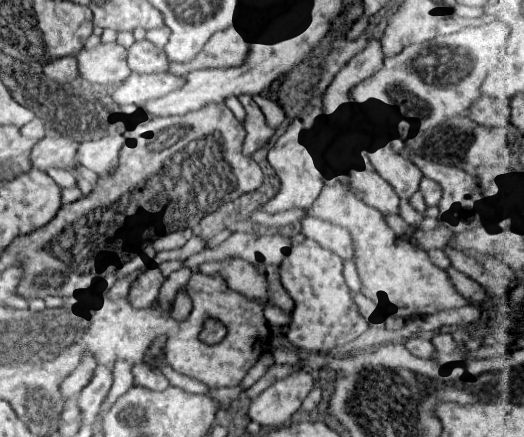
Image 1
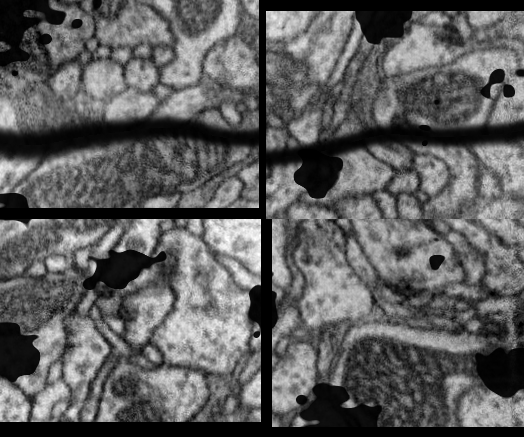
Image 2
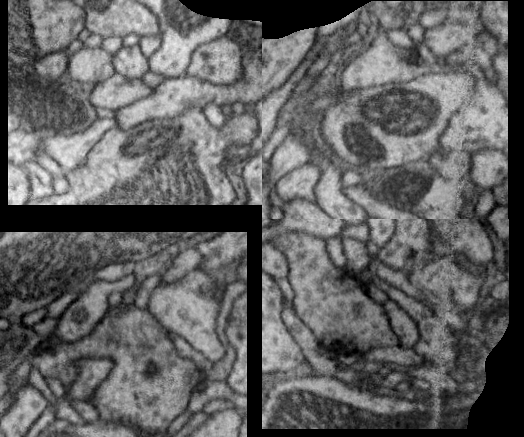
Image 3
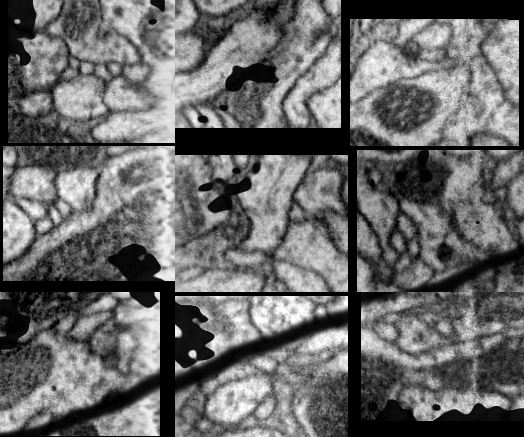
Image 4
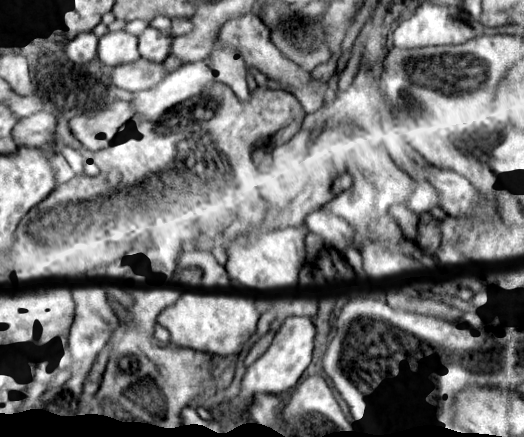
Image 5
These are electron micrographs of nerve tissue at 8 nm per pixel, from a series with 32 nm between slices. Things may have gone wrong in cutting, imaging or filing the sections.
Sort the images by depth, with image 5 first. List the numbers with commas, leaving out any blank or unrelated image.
5, 2, 3, 1, 4

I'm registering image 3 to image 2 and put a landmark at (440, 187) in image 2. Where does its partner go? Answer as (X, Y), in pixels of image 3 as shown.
(388, 239)

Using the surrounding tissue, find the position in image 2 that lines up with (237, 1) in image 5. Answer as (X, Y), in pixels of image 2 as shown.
(219, 25)

